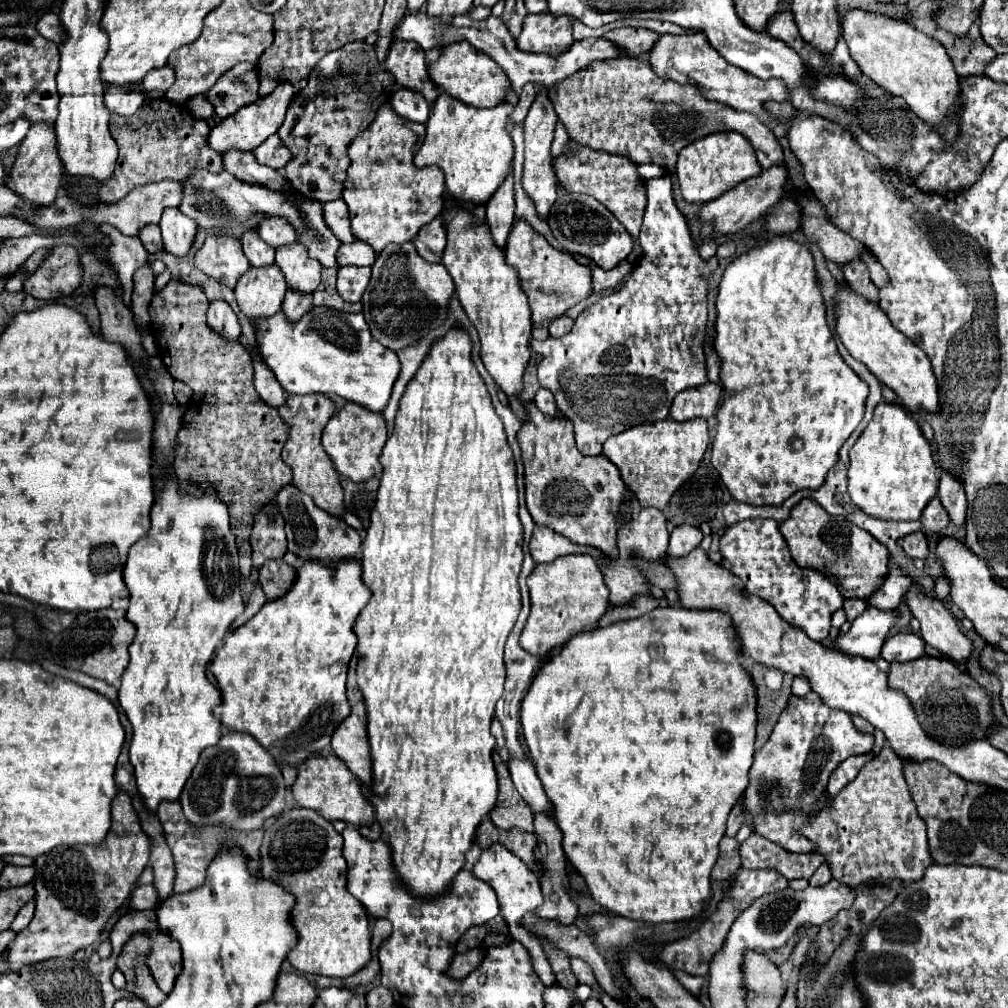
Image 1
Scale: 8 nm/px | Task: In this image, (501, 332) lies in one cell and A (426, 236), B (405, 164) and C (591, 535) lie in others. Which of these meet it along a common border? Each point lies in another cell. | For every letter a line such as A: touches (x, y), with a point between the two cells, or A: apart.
A: touches (446, 236)
B: touches (444, 207)
C: touches (527, 412)

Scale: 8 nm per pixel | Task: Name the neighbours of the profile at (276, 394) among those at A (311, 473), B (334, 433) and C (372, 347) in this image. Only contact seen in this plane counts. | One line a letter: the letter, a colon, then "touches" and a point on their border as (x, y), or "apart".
A: touches (285, 403)
B: apart
C: touches (272, 370)

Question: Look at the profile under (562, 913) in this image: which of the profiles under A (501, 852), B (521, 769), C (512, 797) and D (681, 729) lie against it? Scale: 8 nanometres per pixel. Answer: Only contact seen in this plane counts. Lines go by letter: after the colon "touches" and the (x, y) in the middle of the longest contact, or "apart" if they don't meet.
A: touches (541, 892)
B: touches (543, 812)
C: touches (533, 823)
D: touches (562, 834)

